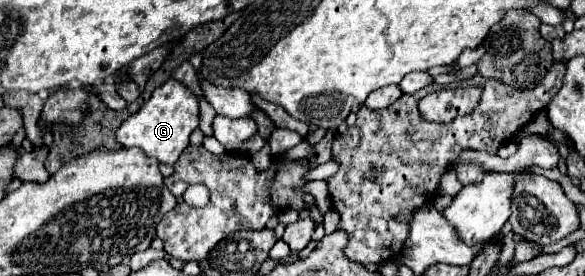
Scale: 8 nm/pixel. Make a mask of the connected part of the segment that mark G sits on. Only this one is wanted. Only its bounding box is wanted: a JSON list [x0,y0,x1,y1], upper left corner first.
[116,79,198,165]

